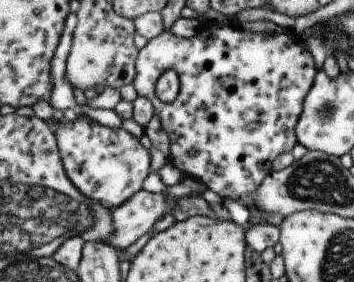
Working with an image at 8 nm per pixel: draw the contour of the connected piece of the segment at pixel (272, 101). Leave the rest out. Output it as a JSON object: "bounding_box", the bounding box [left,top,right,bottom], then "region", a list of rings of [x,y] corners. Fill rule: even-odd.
{"bounding_box":[132,21,317,213],"region":[[[200,21],[197,33],[192,37],[176,37],[174,34],[163,31],[156,37],[150,38],[144,46],[138,50],[134,65],[135,72],[132,80],[132,87],[134,87],[137,96],[144,96],[147,100],[150,100],[153,112],[160,118],[159,122],[169,139],[169,163],[173,167],[177,167],[184,176],[202,182],[206,189],[217,193],[221,198],[230,197],[232,199],[237,199],[246,207],[249,213],[252,211],[261,211],[253,205],[253,193],[256,187],[259,186],[261,179],[267,173],[271,172],[270,165],[272,165],[274,157],[280,155],[280,153],[289,152],[291,147],[297,143],[295,139],[295,123],[299,118],[304,96],[309,92],[310,86],[313,84],[313,77],[317,72],[310,52],[298,42],[298,36],[287,31],[278,34],[252,34],[242,31],[238,24],[224,23],[223,25],[218,25],[214,22]],[[166,69],[172,69],[179,79],[177,95],[174,95],[173,99],[169,101],[162,100],[159,95],[154,93],[156,79],[158,79],[160,74],[166,71]]]}

